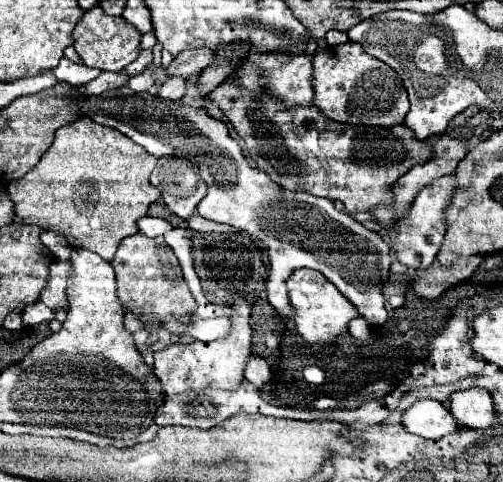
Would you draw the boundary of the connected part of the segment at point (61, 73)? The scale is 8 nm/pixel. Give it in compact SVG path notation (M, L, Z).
M61 58L59 66L55 68L55 78L57 82L65 82L69 86L81 86L81 84L87 84L89 80L97 78L99 76L99 70L93 70L93 68L87 68L85 64L75 64L67 58Z

